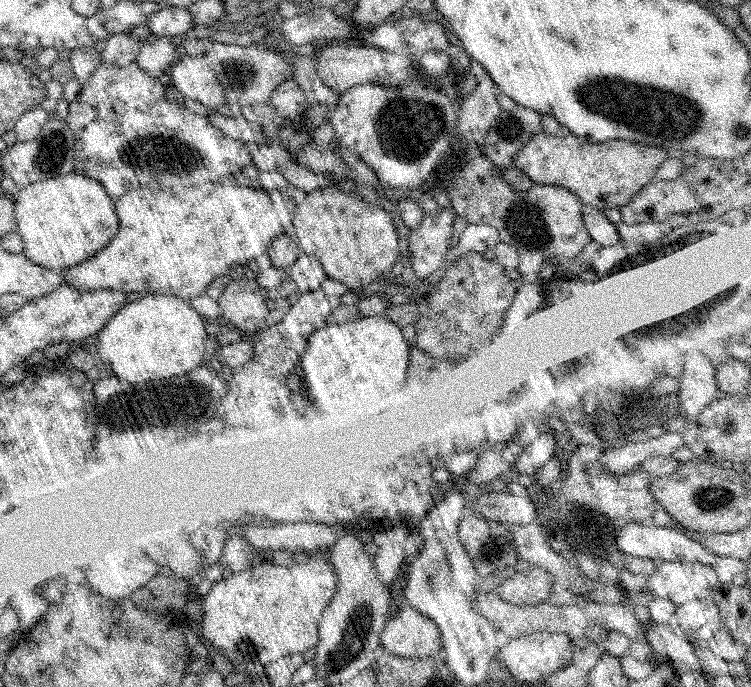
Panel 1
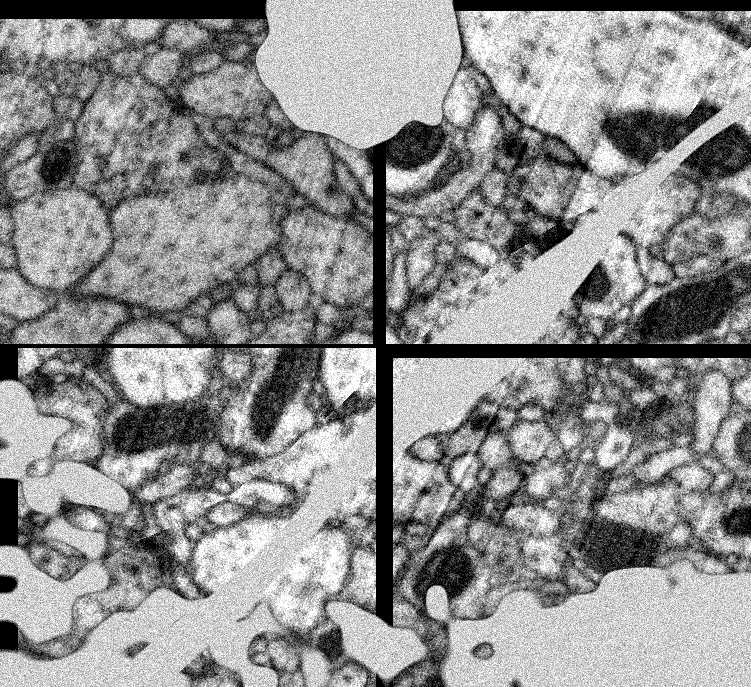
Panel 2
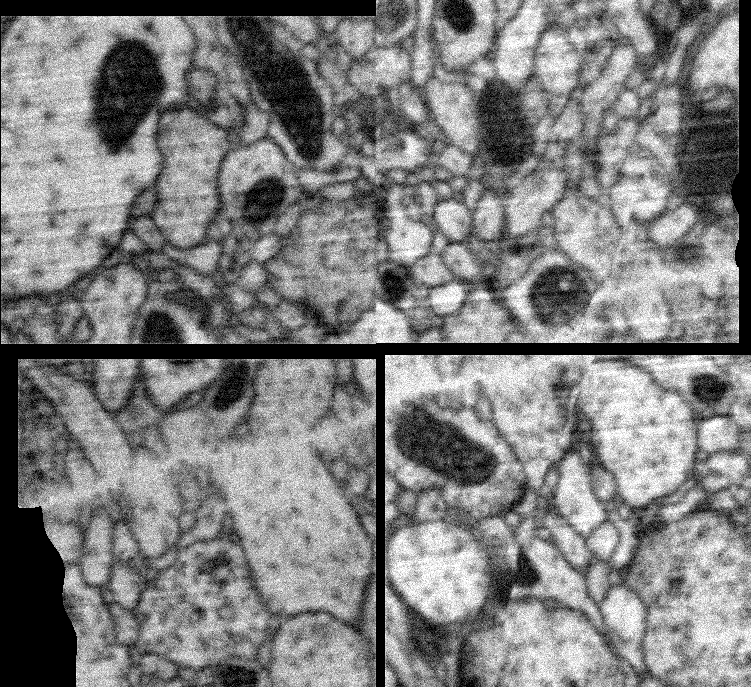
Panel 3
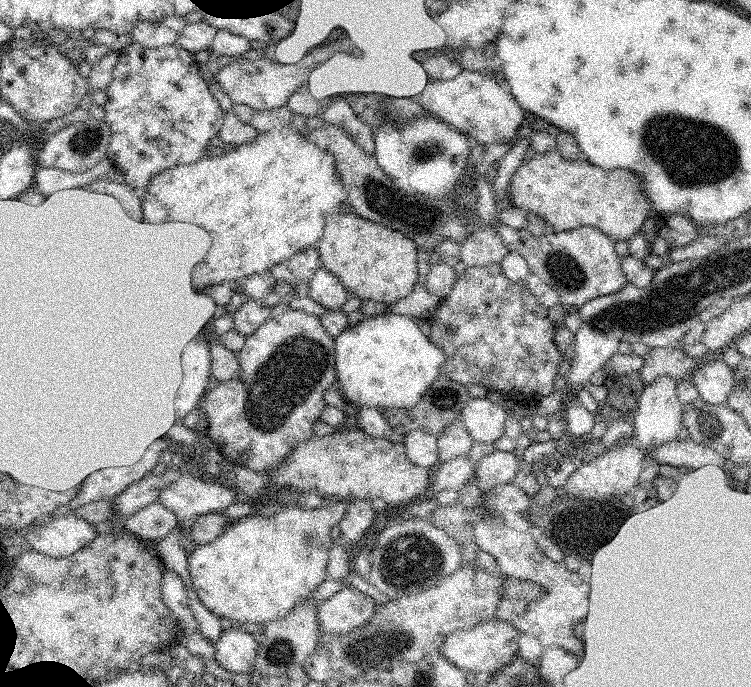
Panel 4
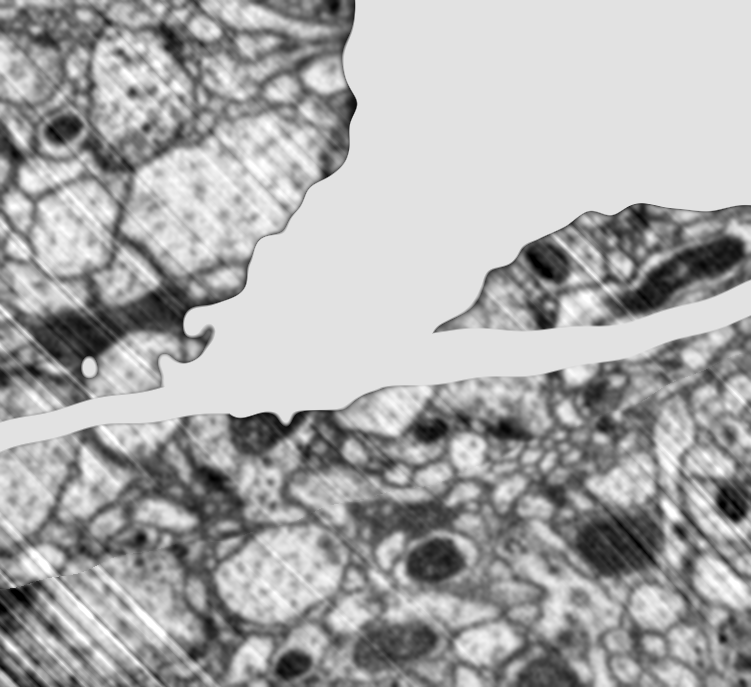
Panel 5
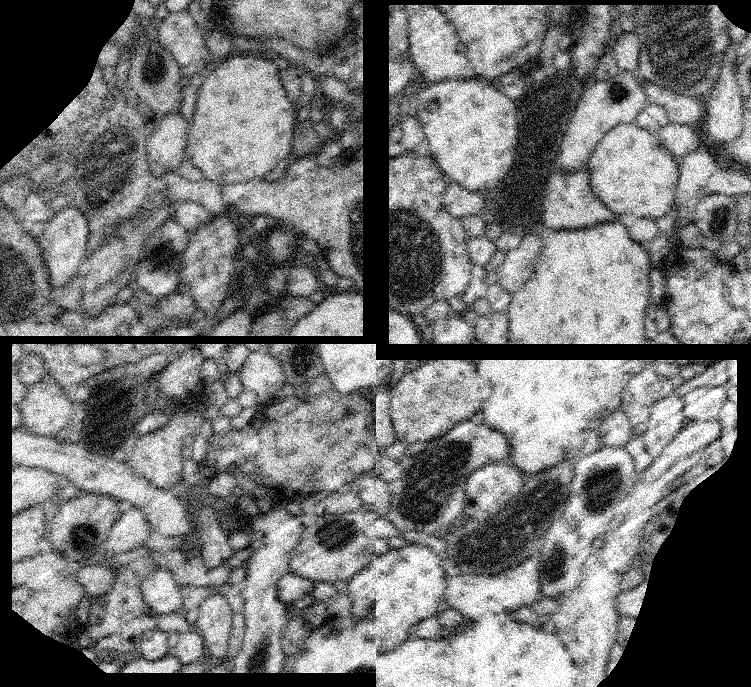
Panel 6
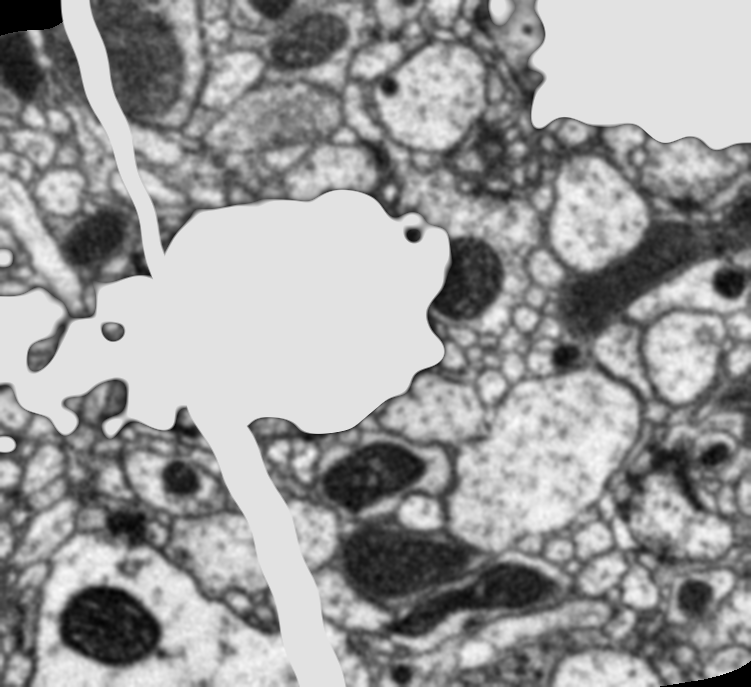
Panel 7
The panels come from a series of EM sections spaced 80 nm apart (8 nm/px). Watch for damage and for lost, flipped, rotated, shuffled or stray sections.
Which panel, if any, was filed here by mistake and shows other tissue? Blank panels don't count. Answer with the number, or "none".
none

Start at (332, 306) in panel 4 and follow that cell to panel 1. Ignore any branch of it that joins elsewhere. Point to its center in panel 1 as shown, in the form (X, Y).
(308, 274)

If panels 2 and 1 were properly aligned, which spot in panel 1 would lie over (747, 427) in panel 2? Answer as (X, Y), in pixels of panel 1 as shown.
(728, 412)

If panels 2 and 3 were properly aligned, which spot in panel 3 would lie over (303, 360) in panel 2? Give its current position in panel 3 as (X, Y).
(419, 426)

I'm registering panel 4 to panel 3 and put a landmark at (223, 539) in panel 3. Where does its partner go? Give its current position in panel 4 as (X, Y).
(227, 147)

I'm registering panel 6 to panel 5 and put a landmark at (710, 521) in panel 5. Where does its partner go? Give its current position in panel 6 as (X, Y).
(81, 503)

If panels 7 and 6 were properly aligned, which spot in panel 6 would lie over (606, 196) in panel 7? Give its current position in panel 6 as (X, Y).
(465, 104)

